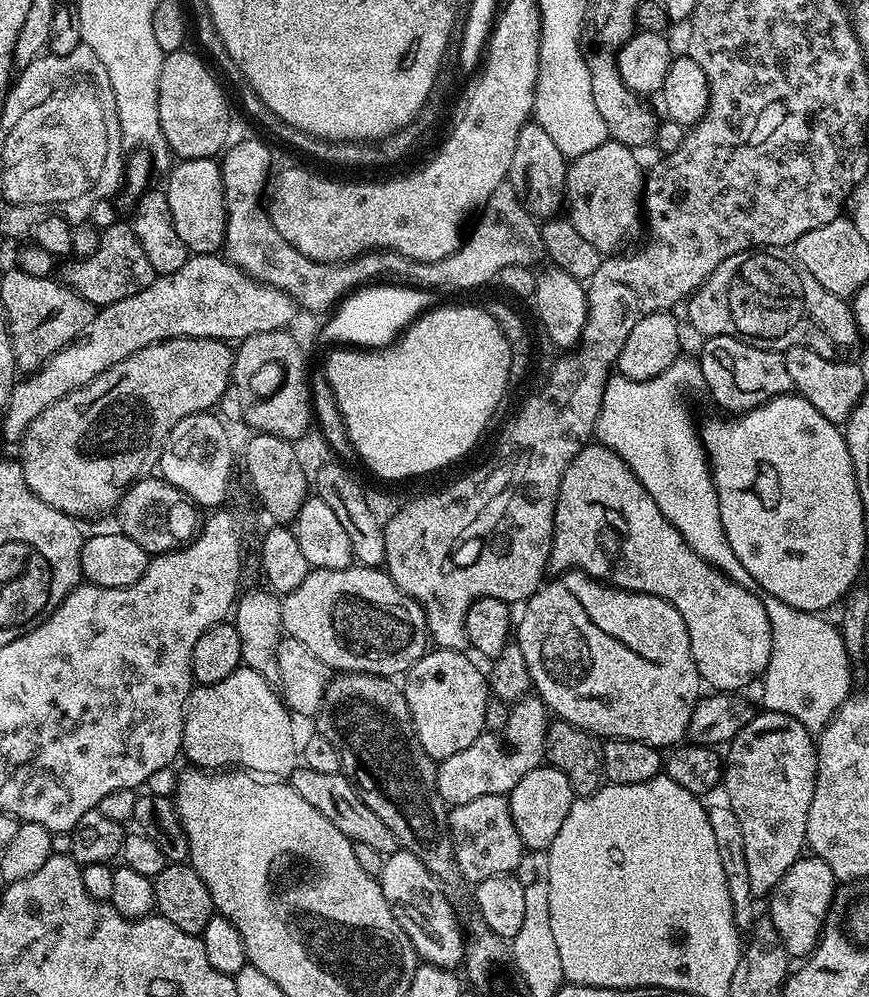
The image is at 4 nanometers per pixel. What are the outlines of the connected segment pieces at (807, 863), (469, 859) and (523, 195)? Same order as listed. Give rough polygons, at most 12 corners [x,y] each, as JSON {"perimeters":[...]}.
{"perimeters":[[[801,855],[770,894],[789,957],[812,955],[836,875]],[[504,796],[455,805],[457,873],[515,873],[524,843]],[[522,126],[507,183],[524,209],[552,218],[569,161],[542,126]]]}

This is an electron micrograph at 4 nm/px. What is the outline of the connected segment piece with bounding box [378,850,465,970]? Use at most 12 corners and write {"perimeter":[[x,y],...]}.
{"perimeter":[[414,854],[384,857],[380,889],[423,963],[455,969],[462,924]]}

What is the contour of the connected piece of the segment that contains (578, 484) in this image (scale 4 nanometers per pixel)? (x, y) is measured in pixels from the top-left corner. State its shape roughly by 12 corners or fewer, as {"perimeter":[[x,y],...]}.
{"perimeter":[[616,452],[566,466],[548,567],[682,614],[701,681],[772,657],[764,600],[698,558]]}

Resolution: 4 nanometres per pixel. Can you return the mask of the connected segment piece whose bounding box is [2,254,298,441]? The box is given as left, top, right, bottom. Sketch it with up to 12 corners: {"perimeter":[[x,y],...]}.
{"perimeter":[[219,255],[101,307],[3,409],[54,402],[162,340],[243,342],[298,311]]}

